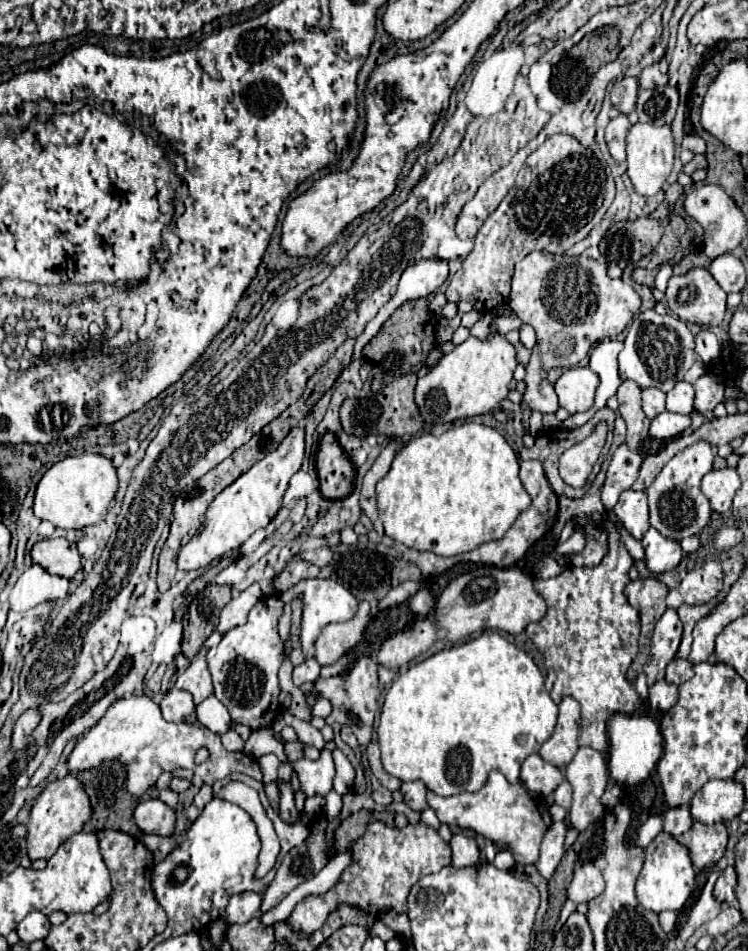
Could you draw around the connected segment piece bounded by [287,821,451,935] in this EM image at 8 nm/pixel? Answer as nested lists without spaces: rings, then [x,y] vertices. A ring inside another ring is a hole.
[[[381,821],[367,825],[367,833],[353,847],[355,863],[347,867],[335,887],[323,895],[309,895],[295,905],[295,911],[287,919],[293,929],[307,935],[317,931],[327,915],[337,909],[339,903],[349,903],[365,909],[371,915],[379,915],[385,909],[405,911],[409,889],[425,875],[437,873],[451,863],[451,847],[439,837],[439,833],[425,823],[405,825],[403,829],[389,827]]]

